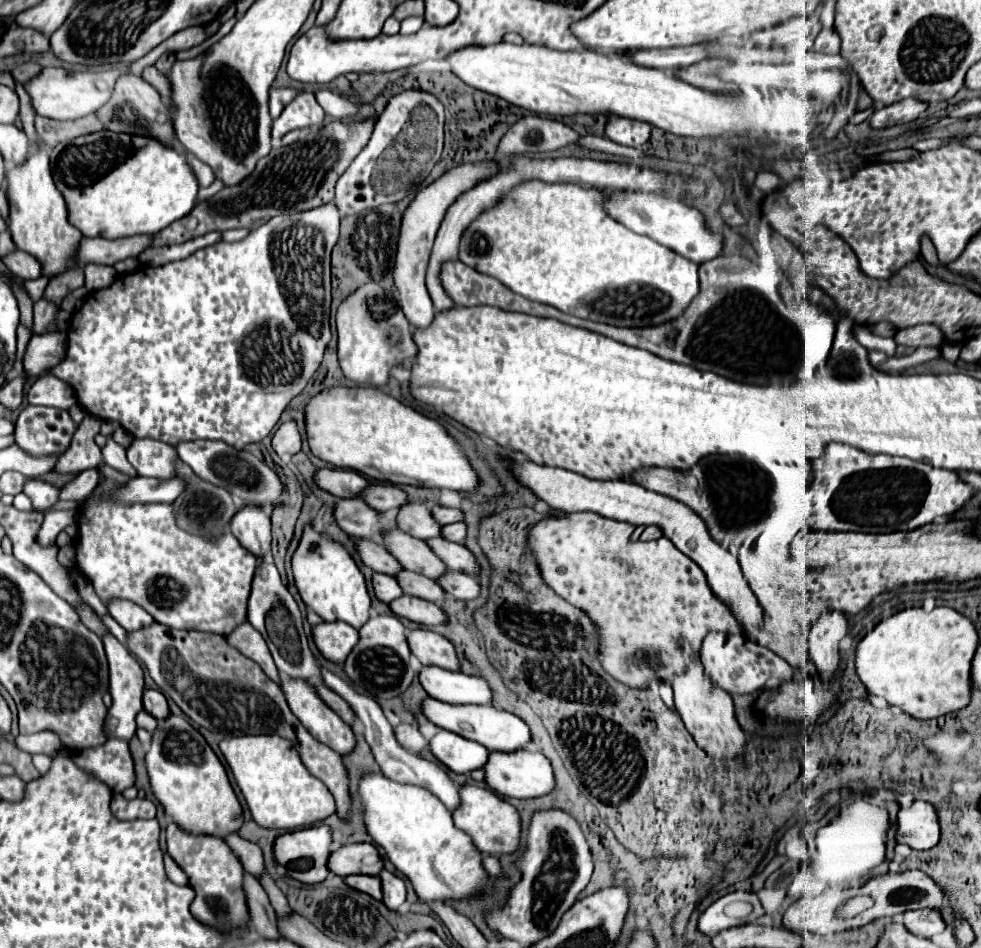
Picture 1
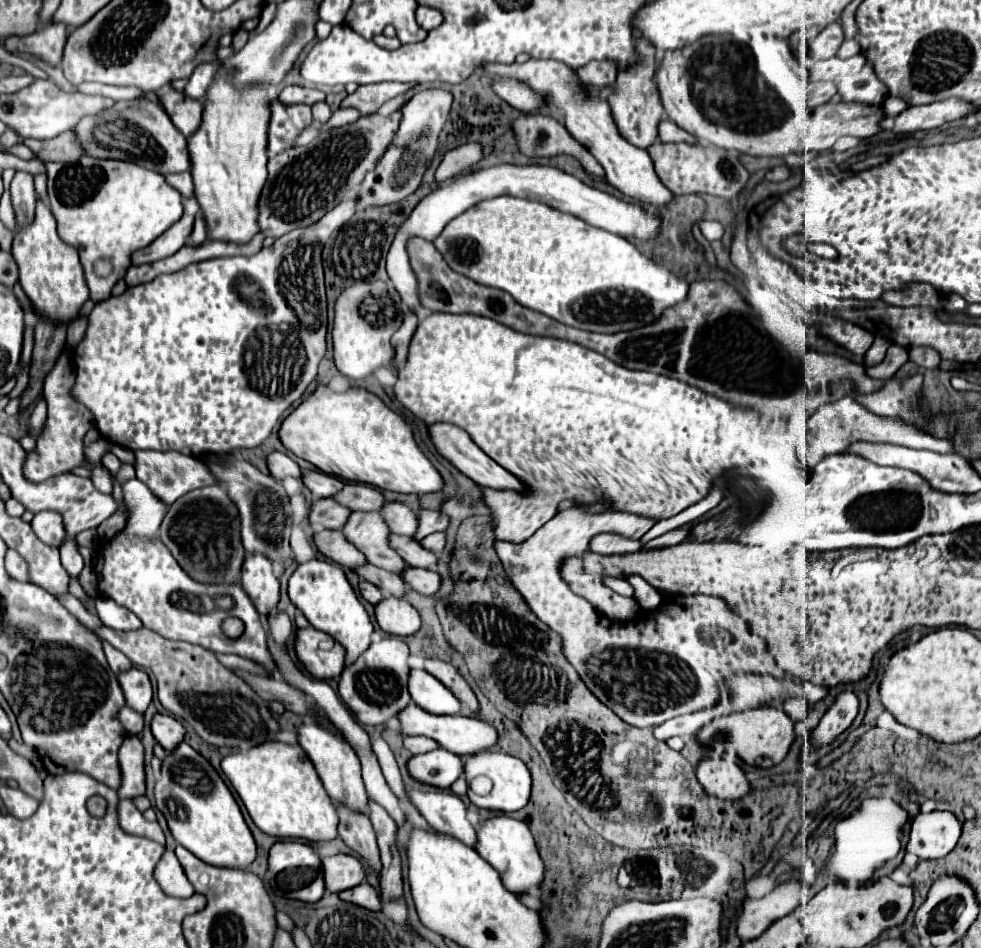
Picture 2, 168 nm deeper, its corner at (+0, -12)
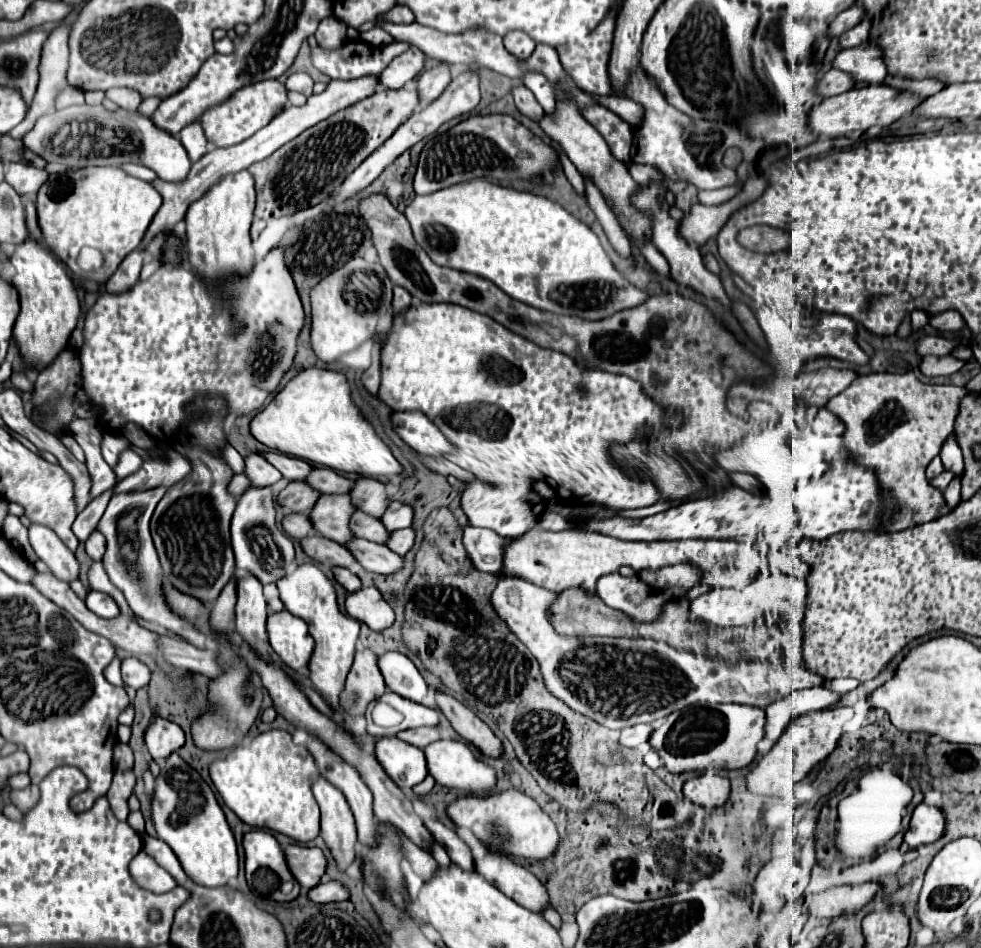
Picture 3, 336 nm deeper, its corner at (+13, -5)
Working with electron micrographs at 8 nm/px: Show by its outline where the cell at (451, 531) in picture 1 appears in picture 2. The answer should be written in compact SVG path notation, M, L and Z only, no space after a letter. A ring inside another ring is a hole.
M435 532L435 534L427 536L427 538L423 538L421 544L423 544L427 550L431 550L431 552L441 554L443 548L445 548L445 532Z

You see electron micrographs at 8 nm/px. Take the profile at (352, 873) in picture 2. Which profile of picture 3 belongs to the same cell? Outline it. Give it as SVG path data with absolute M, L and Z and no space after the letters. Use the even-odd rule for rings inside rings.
M288 845L284 849L284 855L286 855L286 863L288 863L290 873L294 873L294 879L304 889L312 889L314 885L318 885L320 877L326 871L326 859L320 849Z

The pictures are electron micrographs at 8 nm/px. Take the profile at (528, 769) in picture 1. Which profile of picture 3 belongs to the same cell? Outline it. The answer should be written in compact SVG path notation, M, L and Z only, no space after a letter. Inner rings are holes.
M442 739L442 741L436 741L436 743L426 745L424 747L424 755L426 755L428 773L440 785L456 787L456 789L462 789L466 793L488 793L488 791L494 789L494 783L496 783L494 769L486 761L476 759L476 753L474 753L474 749L468 743Z

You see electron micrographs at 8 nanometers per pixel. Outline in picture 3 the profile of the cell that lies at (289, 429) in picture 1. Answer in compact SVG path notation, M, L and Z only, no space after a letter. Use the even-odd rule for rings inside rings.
M248 455L246 457L246 467L244 467L244 475L250 479L250 483L254 487L270 487L276 481L282 479L282 473L278 473L278 469L274 469L264 457L260 455Z

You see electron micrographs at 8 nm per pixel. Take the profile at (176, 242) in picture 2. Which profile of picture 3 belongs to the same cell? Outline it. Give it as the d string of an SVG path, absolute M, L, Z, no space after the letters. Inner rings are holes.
M368 75L368 77L358 77L358 79L350 79L350 81L342 81L342 79L332 79L326 87L324 93L320 95L312 95L308 97L308 101L302 105L302 107L286 107L282 113L278 113L266 127L262 127L258 133L254 133L254 137L238 143L238 145L232 145L232 147L224 147L224 149L212 149L208 151L200 161L192 163L192 169L188 173L188 177L180 183L168 183L168 181L162 181L162 179L154 179L152 181L152 187L162 195L162 207L158 209L158 213L154 215L154 221L150 223L150 229L144 237L144 245L148 245L156 235L172 229L178 221L184 219L188 207L198 201L198 197L202 197L212 185L216 185L222 177L230 175L230 173L238 173L242 169L248 169L252 163L256 161L262 161L266 159L268 155L272 155L276 149L280 149L284 143L292 141L294 137L298 137L304 129L324 121L326 117L346 109L348 105L354 105L366 97L370 97L376 87L380 83L380 77L378 75Z

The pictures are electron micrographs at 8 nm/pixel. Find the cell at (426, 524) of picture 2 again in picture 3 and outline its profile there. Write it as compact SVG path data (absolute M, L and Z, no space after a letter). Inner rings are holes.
M390 501L380 521L382 521L382 525L388 531L410 527L410 523L412 523L412 509L408 505L400 503L400 501Z

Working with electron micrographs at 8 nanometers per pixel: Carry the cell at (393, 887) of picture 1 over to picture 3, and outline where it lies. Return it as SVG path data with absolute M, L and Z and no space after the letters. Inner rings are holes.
M308 735L306 747L308 747L308 751L314 755L316 765L318 765L318 769L320 769L322 777L324 777L326 781L330 781L334 787L338 787L338 789L342 791L342 795L346 797L346 801L348 801L348 805L350 805L350 809L352 809L352 815L354 815L354 819L356 819L360 845L362 845L362 847L372 847L372 845L376 843L376 827L378 827L378 821L374 819L374 813L372 813L372 801L374 801L374 799L372 799L370 789L368 789L366 783L362 781L362 777L358 777L358 771L356 771L350 763L342 761L342 757L338 757L338 753L334 753L328 745L324 745L322 741L318 741L318 737Z

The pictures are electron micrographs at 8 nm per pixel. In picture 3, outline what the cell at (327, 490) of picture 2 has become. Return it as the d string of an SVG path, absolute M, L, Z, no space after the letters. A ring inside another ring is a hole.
M262 451L262 457L266 457L266 461L270 461L270 465L274 465L284 479L288 481L304 481L304 477L308 477L312 465L296 459L296 457L288 457L284 453L274 453L274 451Z

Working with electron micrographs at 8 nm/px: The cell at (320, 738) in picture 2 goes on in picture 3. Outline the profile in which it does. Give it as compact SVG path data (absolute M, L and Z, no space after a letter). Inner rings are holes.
M324 777L312 785L312 791L320 805L320 837L330 849L338 869L346 871L354 863L358 851L354 815L342 793Z

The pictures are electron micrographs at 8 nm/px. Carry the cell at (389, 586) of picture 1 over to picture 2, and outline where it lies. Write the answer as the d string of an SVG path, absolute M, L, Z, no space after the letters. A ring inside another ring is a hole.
M361 582L361 596L367 600L367 602L371 602L373 606L377 606L381 600L383 600L383 594L381 594L381 590L375 586L375 584L371 584L371 582Z

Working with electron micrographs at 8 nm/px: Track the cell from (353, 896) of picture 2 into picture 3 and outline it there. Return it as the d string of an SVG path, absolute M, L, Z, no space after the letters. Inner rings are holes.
M328 881L328 883L320 883L316 887L312 887L308 891L308 899L312 903L336 903L336 901L344 901L348 899L348 891L346 887L342 887L336 881Z

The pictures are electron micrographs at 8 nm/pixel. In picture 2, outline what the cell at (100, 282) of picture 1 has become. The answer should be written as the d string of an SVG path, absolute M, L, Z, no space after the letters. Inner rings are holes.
M81 156L77 162L45 162L45 168L49 176L47 188L51 210L55 212L57 220L57 232L63 242L77 248L93 302L103 302L111 296L111 288L119 278L123 278L125 270L131 266L131 252L151 244L157 236L161 236L183 216L183 196L179 194L179 190L169 186L163 174L147 170L139 164L125 160L99 160L93 156ZM99 258L107 258L113 264L113 272L105 278L95 274L95 262Z

